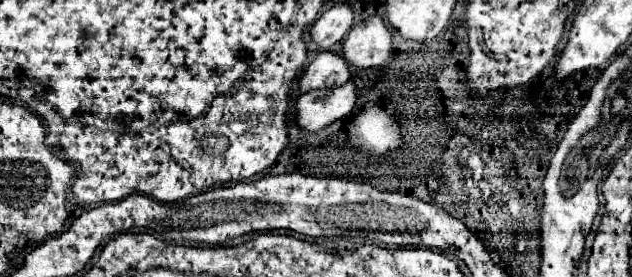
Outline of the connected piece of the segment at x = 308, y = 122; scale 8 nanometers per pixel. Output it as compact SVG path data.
M348 80L346 86L336 86L336 90L310 90L310 94L302 94L296 104L298 126L318 132L334 120L346 118L354 110L356 90L354 80Z

